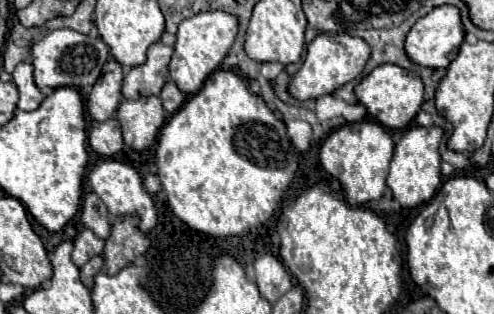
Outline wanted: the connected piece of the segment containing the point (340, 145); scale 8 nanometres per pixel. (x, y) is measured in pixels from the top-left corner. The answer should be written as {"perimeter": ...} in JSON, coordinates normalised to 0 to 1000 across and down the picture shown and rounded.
{"perimeter":[[[751,382],[694,395],[658,439],[646,478],[646,516],[654,541],[690,580],[702,643],[715,662],[747,637],[767,637],[775,624],[791,497],[796,497],[791,427],[771,395]]]}

